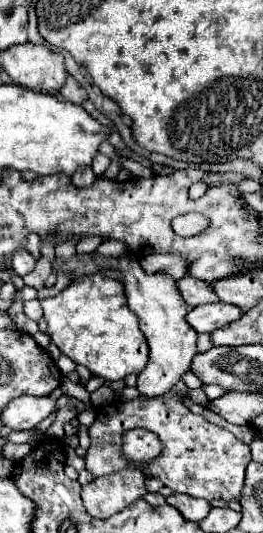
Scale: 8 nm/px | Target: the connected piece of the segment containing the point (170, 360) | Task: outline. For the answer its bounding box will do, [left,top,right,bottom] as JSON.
[54,252,198,398]

